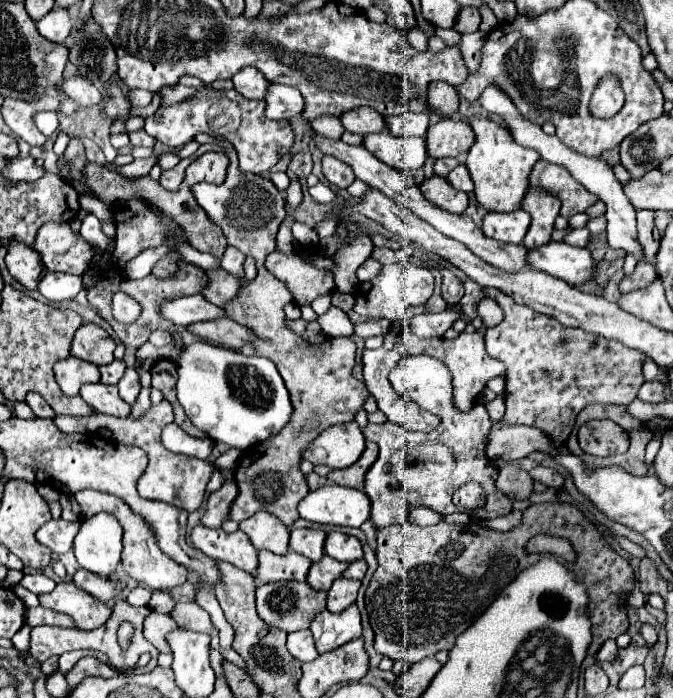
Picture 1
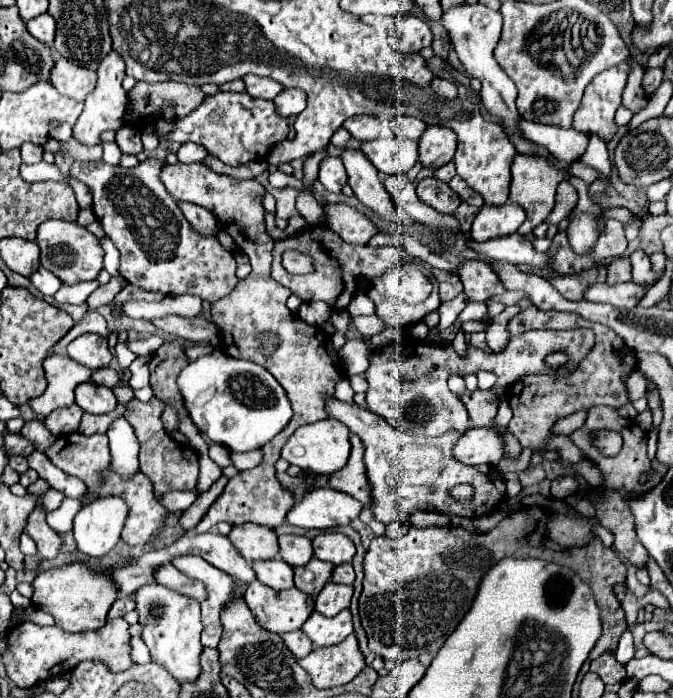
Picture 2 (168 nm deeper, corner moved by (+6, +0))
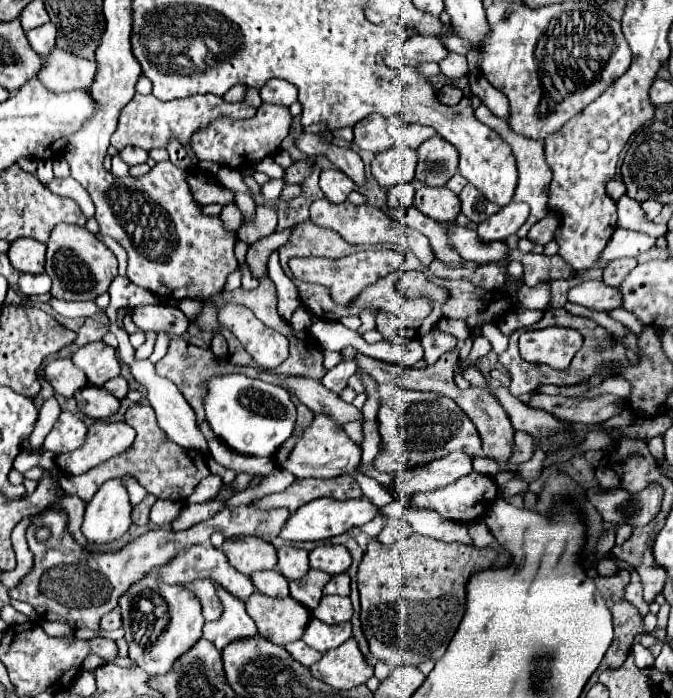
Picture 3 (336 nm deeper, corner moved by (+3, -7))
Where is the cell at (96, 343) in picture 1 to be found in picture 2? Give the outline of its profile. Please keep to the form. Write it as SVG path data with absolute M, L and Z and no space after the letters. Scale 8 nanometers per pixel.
M84 334L78 336L70 346L68 346L68 356L90 370L98 370L110 364L112 354L108 348L108 340L98 334Z

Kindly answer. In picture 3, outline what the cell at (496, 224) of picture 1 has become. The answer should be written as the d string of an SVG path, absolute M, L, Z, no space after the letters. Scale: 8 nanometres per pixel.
M511 201L509 205L501 207L499 213L491 215L483 223L479 223L479 237L483 241L503 241L509 235L515 235L519 227L527 221L529 217L529 207L527 203L515 203Z

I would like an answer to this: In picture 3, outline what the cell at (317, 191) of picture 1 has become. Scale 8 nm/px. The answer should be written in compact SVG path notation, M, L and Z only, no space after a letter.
M269 179L265 185L263 185L263 197L267 199L277 199L281 195L285 187L285 181L283 179Z

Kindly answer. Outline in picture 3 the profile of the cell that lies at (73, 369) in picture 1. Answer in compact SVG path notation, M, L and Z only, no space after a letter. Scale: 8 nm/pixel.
M71 359L51 361L45 369L45 375L47 375L51 387L55 389L55 393L63 395L65 399L73 397L75 391L87 387L87 383L89 383L85 373L81 369L77 369Z

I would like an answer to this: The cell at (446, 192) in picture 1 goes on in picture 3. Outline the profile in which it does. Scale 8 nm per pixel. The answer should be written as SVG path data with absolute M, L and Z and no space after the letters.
M421 187L415 193L415 203L413 203L423 215L439 221L439 223L449 223L455 221L457 215L461 213L461 201L459 197L449 191L447 187Z

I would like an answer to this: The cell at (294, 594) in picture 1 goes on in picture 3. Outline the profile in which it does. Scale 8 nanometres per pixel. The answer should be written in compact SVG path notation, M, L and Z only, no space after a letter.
M255 591L247 601L247 613L255 621L259 635L277 645L287 645L303 637L303 631L311 619L307 607L293 597L273 599Z

